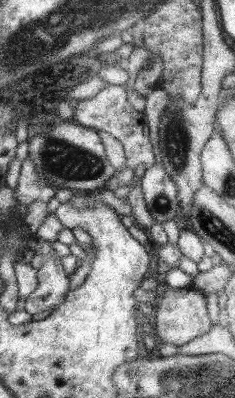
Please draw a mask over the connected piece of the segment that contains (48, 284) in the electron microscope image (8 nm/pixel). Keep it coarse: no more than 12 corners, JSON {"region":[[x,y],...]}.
{"region":[[36,237],[31,249],[46,260],[39,287],[27,300],[32,316],[59,311],[71,275],[52,241]]}

